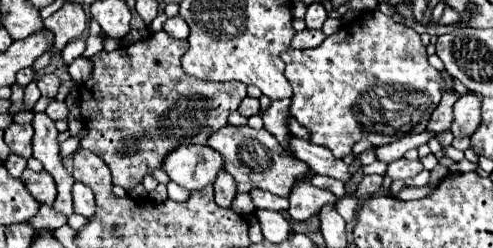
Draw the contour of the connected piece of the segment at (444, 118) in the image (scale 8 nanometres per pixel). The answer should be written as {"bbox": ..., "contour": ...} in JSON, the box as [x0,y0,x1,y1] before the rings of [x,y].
{"bbox":[428,71,458,135],"contour":[[[440,71],[440,73],[442,73],[442,79],[444,79],[444,93],[442,93],[440,105],[434,109],[432,119],[428,123],[428,129],[434,131],[436,135],[450,129],[450,125],[452,125],[452,107],[458,101],[458,97],[454,95],[454,79],[446,71]]]}

